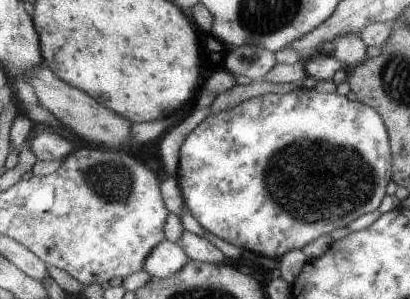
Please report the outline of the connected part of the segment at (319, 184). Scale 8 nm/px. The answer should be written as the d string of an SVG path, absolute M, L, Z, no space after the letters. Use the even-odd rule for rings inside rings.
M300 88L287 94L261 95L246 100L231 110L208 115L202 125L198 126L191 136L188 136L186 143L182 146L176 178L183 191L188 210L199 221L199 224L206 228L206 231L236 247L246 249L258 256L267 256L277 262L286 252L301 250L309 242L320 238L322 234L328 235L332 230L347 227L360 216L380 208L384 196L388 194L386 188L390 181L393 181L393 159L391 134L388 133L383 117L373 107L359 100L352 102L350 98L340 96L336 92L324 94L318 90Z

